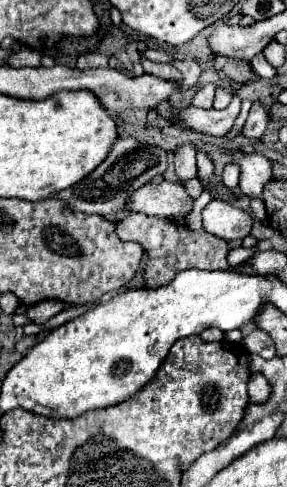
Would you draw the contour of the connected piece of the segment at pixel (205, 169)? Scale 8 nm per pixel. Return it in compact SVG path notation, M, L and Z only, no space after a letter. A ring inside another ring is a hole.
M198 152L196 158L198 158L198 174L200 174L200 180L202 180L202 182L208 182L208 180L212 178L214 166L212 166L212 162L208 160L206 152Z

